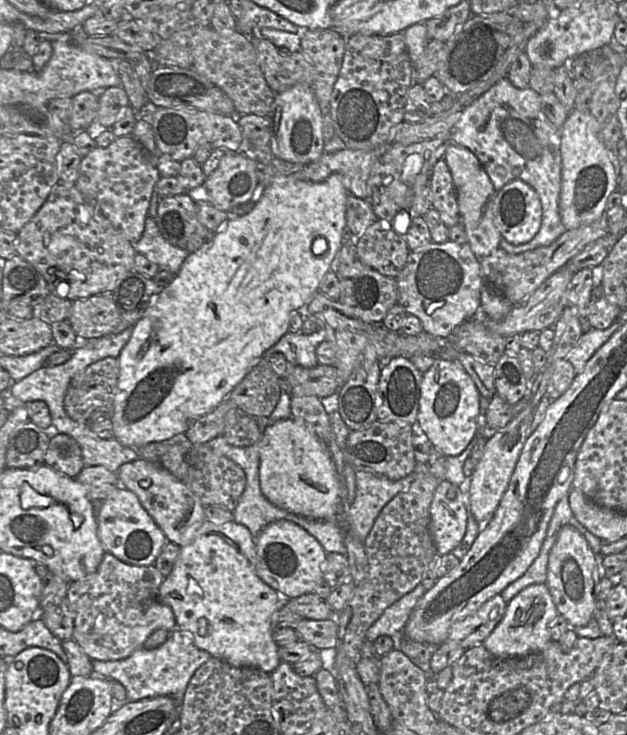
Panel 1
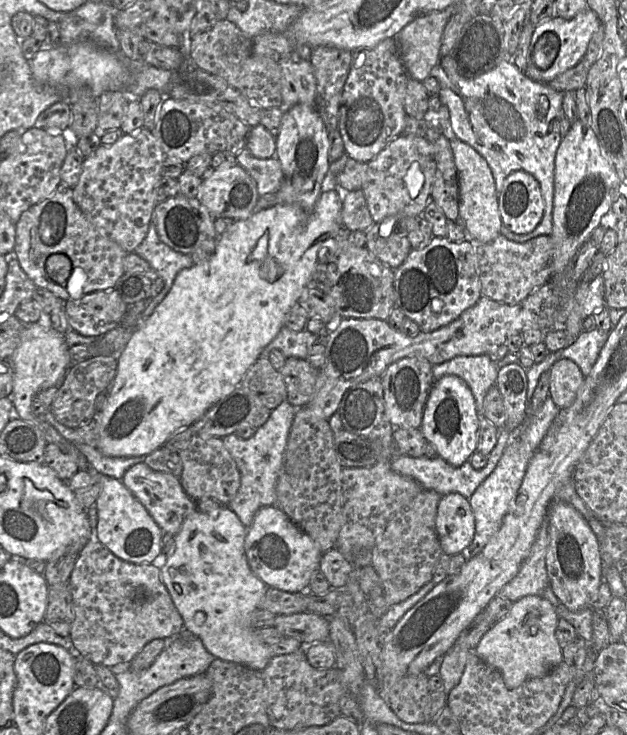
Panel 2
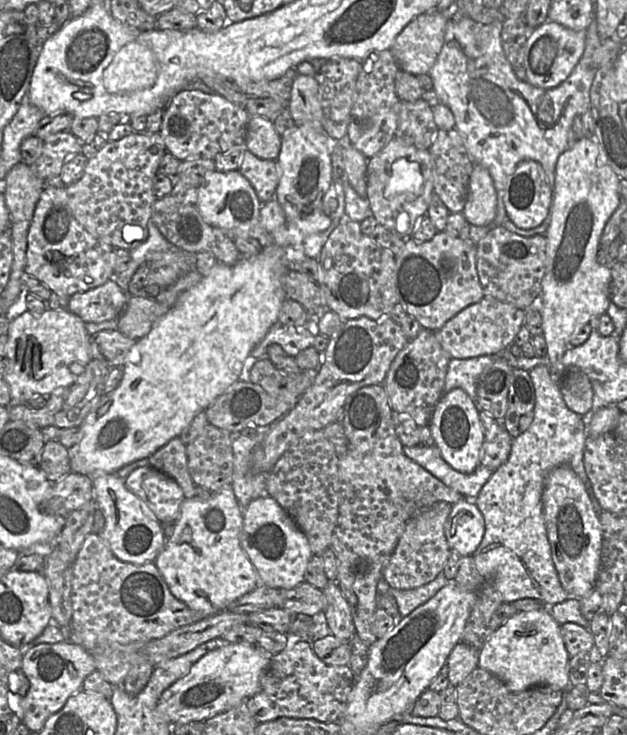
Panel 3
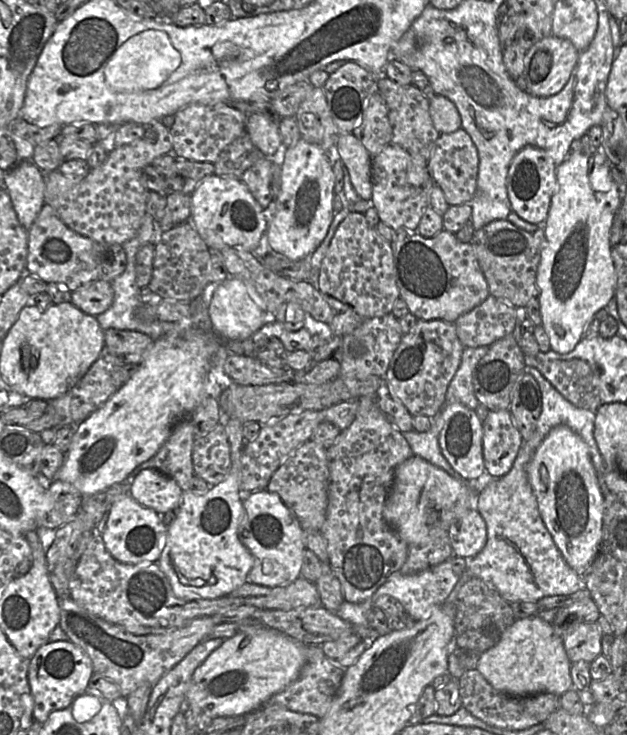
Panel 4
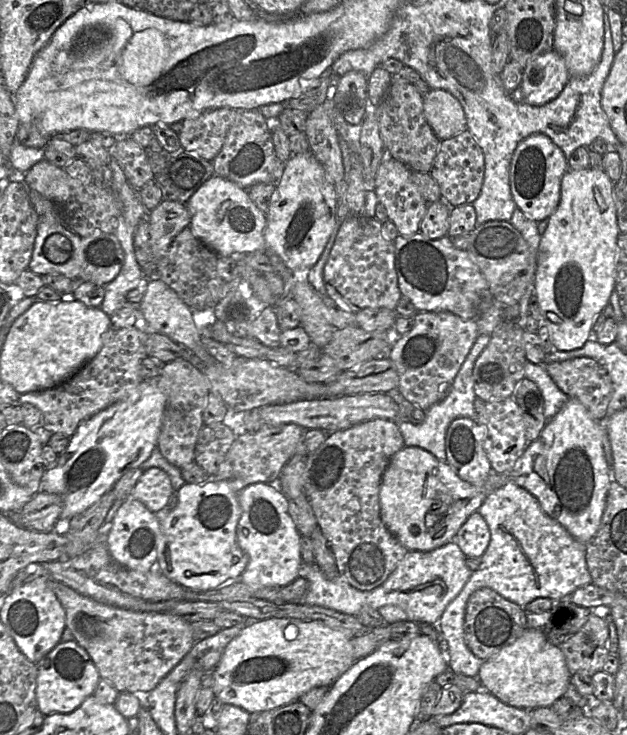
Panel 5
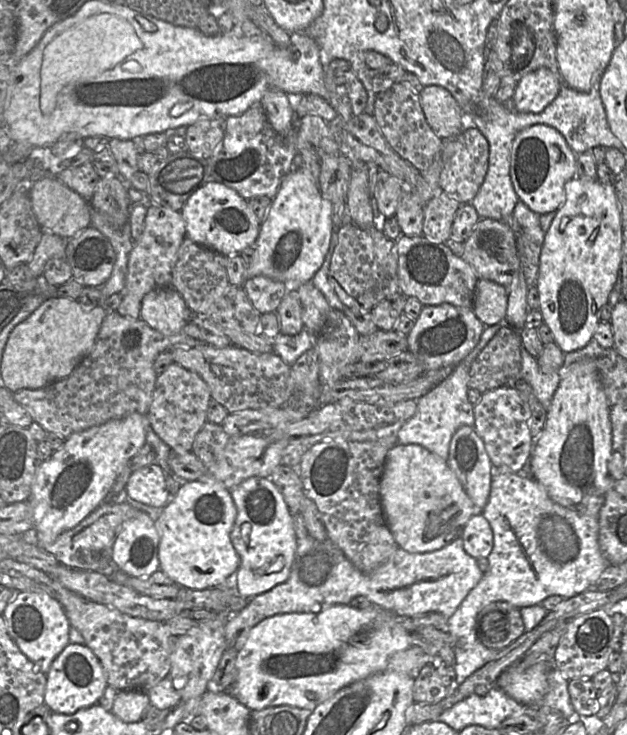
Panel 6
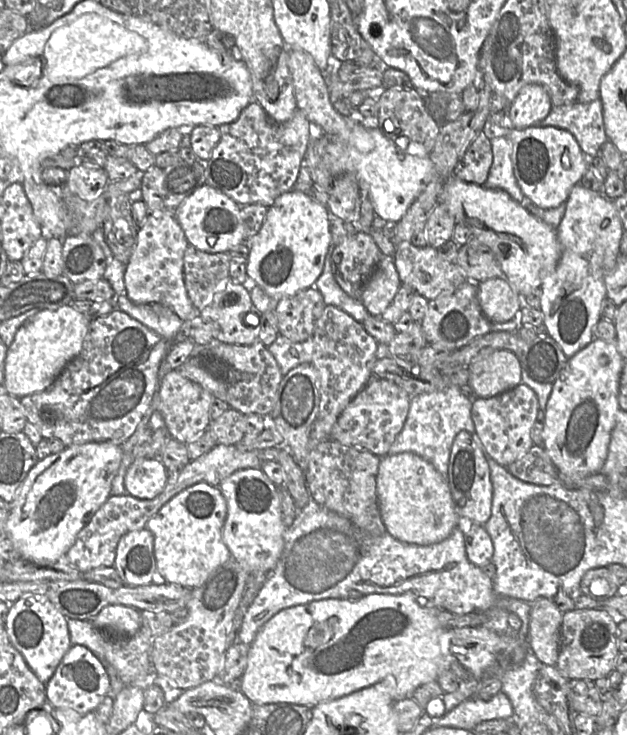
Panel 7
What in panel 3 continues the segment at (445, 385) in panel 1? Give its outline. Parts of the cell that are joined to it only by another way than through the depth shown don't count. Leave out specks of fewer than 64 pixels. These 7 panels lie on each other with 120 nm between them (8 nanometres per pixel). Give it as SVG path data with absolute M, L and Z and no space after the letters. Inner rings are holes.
M461 388L444 393L438 401L428 424L434 444L442 458L453 469L462 473L472 473L480 465L480 455L484 440L483 426L478 406Z

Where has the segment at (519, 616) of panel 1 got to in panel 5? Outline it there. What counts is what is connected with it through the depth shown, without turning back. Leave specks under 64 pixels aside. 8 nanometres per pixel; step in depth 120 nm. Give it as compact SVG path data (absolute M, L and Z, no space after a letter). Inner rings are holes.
M526 628L512 644L483 662L477 678L483 690L487 690L505 704L531 710L539 707L551 707L557 699L563 697L571 684L571 675L560 647L550 643L542 629Z

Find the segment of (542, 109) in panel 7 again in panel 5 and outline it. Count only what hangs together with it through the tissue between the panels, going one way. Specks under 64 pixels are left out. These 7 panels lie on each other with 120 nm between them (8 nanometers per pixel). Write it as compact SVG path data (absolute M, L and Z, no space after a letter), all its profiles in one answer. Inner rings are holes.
M555 50L531 58L522 73L523 102L542 106L555 99L570 78L563 57Z

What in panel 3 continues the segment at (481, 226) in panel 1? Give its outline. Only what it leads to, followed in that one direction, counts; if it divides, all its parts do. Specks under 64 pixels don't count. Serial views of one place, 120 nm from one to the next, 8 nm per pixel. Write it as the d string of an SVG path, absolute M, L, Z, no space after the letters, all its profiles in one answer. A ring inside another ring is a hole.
M474 164L468 195L462 211L466 221L474 226L489 226L497 213L497 193L487 168Z

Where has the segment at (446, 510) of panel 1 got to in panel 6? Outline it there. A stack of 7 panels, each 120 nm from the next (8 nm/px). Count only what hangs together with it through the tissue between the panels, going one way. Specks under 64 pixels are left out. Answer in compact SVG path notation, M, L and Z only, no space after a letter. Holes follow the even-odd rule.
M476 511L462 533L463 548L475 559L487 558L493 548L493 532L484 516Z

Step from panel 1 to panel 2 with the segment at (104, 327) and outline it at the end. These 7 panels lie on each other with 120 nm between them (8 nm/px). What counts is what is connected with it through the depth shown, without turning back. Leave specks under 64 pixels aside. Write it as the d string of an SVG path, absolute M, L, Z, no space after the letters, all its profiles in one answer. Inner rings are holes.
M115 287L65 302L70 329L83 336L103 336L116 328L121 323L127 307Z

